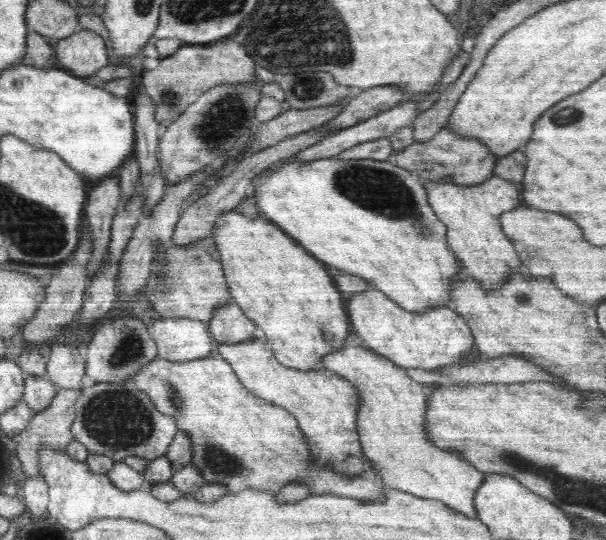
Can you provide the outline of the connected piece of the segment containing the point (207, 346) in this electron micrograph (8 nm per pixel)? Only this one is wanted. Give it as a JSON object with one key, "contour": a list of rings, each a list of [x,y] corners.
{"contour":[[[164,318],[153,322],[149,332],[157,345],[158,356],[175,362],[187,362],[196,358],[205,358],[216,350],[216,345],[208,331],[208,323],[191,318]]]}

